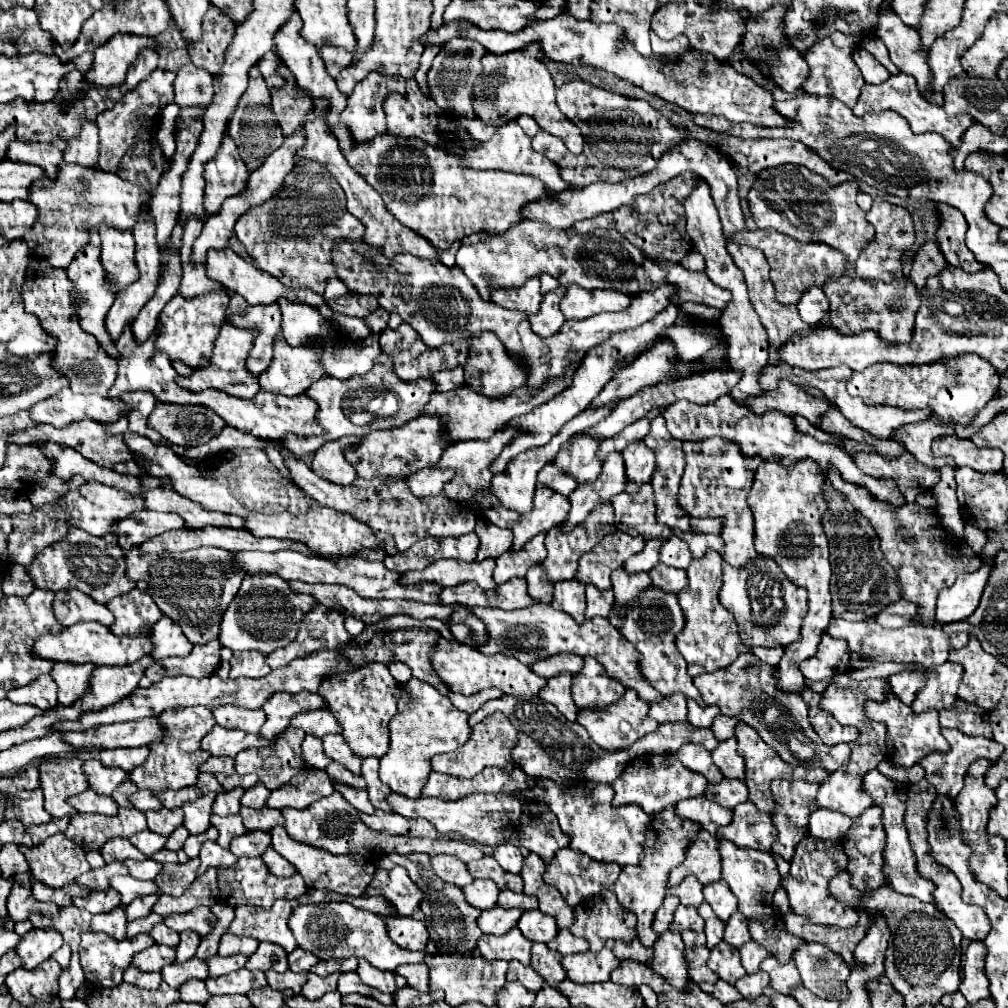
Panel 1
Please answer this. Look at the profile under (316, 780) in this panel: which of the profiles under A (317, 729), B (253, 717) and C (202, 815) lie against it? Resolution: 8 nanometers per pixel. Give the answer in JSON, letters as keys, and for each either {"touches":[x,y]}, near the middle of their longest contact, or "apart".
{"A":"apart","B":"apart","C":"apart"}

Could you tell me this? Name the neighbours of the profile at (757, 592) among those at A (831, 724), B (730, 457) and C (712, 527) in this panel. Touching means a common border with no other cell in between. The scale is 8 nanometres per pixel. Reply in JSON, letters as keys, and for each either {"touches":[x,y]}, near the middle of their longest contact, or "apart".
{"A":"apart","B":{"touches":[741,568]},"C":"apart"}

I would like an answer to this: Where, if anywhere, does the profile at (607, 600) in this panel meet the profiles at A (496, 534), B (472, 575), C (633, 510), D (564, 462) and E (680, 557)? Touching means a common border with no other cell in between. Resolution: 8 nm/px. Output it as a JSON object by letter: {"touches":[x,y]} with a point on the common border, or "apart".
{"A":"apart","B":"apart","C":"apart","D":"apart","E":"apart"}

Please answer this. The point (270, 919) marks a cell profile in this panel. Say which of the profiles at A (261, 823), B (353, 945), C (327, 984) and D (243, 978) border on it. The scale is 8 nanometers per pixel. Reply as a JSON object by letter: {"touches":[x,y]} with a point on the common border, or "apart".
{"A":"apart","B":{"touches":[291,929]},"C":"apart","D":"apart"}

